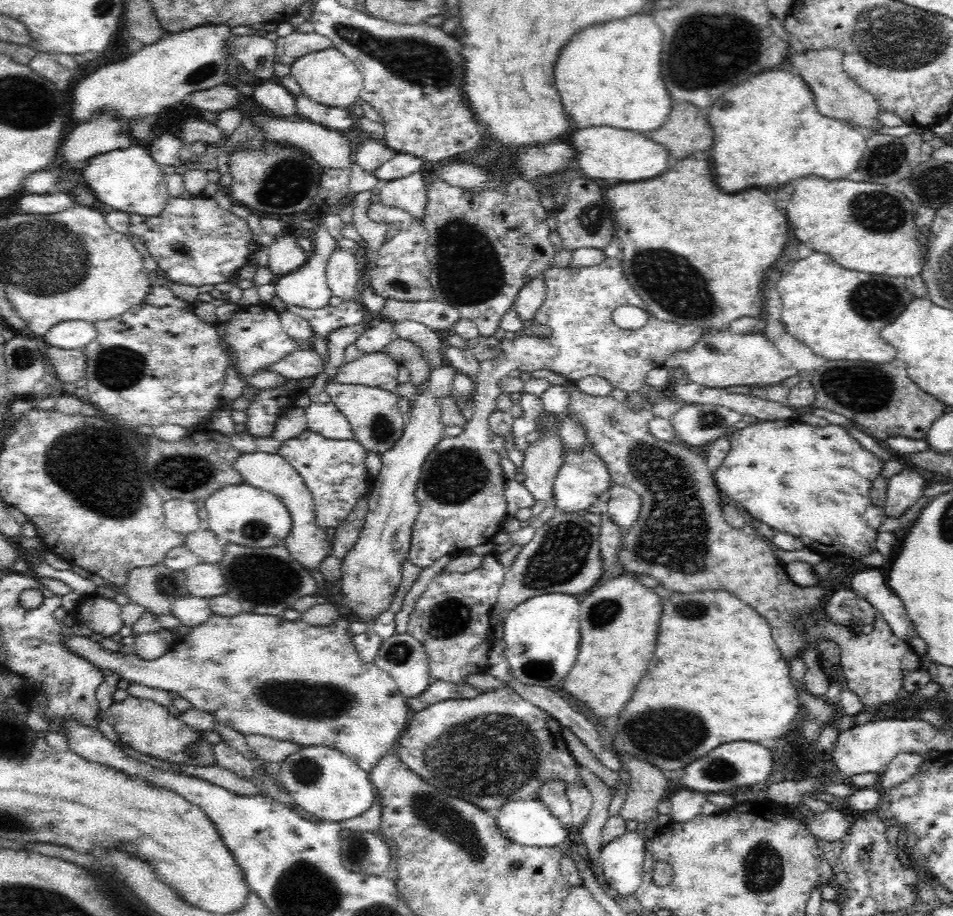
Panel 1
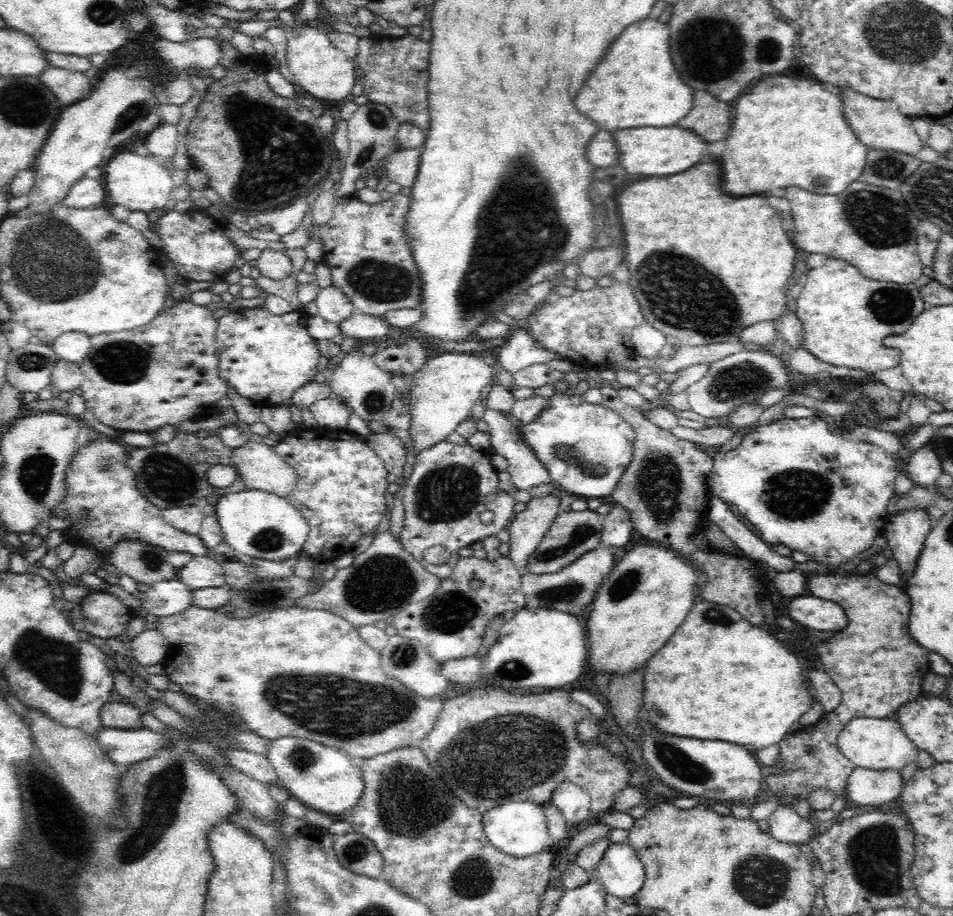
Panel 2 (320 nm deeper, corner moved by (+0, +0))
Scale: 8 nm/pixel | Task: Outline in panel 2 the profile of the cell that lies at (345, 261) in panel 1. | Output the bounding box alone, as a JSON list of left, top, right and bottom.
[316,285,354,325]

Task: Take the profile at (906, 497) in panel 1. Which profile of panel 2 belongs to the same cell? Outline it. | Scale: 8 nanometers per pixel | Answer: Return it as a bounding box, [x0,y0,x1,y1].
[882,509,932,581]

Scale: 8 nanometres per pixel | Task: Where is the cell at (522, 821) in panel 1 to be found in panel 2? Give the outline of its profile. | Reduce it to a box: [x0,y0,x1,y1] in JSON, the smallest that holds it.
[483,801,552,856]

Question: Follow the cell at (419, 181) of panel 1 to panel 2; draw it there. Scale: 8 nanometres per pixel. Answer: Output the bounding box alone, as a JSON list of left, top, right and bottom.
[384,148,421,188]

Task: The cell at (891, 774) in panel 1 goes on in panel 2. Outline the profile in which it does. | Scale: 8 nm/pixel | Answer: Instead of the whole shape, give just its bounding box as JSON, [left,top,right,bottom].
[845,768,904,804]

